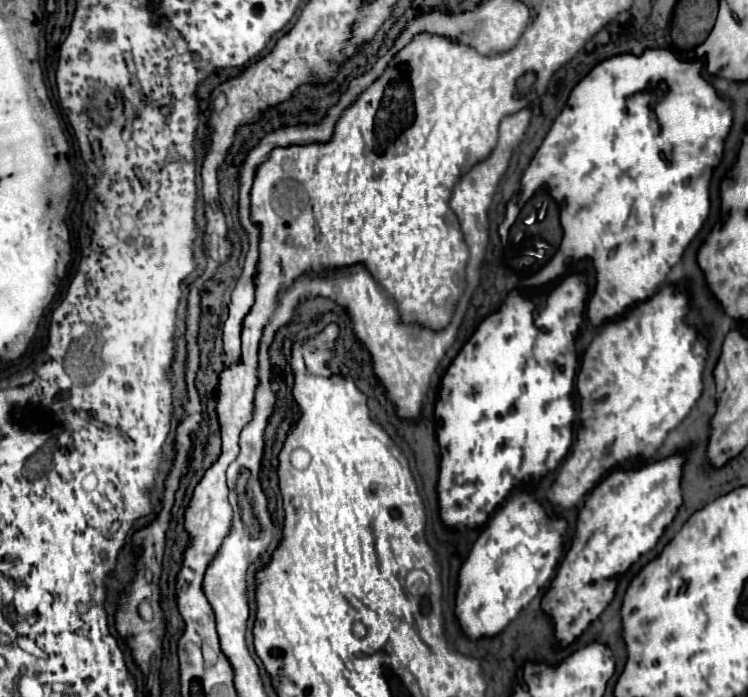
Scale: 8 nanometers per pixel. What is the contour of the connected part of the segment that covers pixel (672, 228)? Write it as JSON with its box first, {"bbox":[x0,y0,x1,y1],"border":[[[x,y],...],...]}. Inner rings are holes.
{"bbox":[498,48,732,326],"border":[[[648,48],[640,56],[636,56],[636,54],[618,54],[618,56],[606,58],[600,64],[596,64],[588,72],[588,76],[582,78],[574,86],[574,90],[570,92],[566,108],[558,114],[558,118],[554,120],[554,124],[552,124],[550,132],[546,134],[542,146],[538,148],[538,152],[534,154],[530,166],[526,168],[524,176],[522,176],[522,188],[506,206],[504,221],[498,228],[501,242],[508,240],[508,230],[516,221],[524,204],[538,188],[548,188],[552,198],[560,204],[560,210],[562,210],[560,212],[560,222],[562,222],[562,228],[564,228],[564,238],[562,238],[560,252],[566,254],[572,260],[590,258],[594,270],[598,272],[598,284],[594,288],[594,294],[590,298],[590,306],[588,306],[590,326],[600,326],[602,322],[606,322],[606,318],[616,318],[628,306],[632,306],[636,302],[642,302],[644,298],[650,298],[658,290],[658,286],[662,286],[662,282],[666,280],[670,268],[682,258],[684,248],[700,232],[704,220],[710,214],[710,178],[712,178],[714,168],[722,160],[724,140],[728,138],[728,132],[732,128],[732,110],[730,110],[730,102],[718,94],[718,90],[712,86],[712,82],[708,82],[704,78],[702,72],[704,72],[704,62],[702,60],[696,60],[696,62],[680,60],[668,48]]]}

